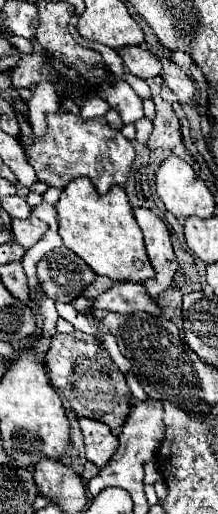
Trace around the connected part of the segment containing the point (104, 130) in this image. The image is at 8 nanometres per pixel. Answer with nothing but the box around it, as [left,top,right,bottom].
[23,113,135,195]

